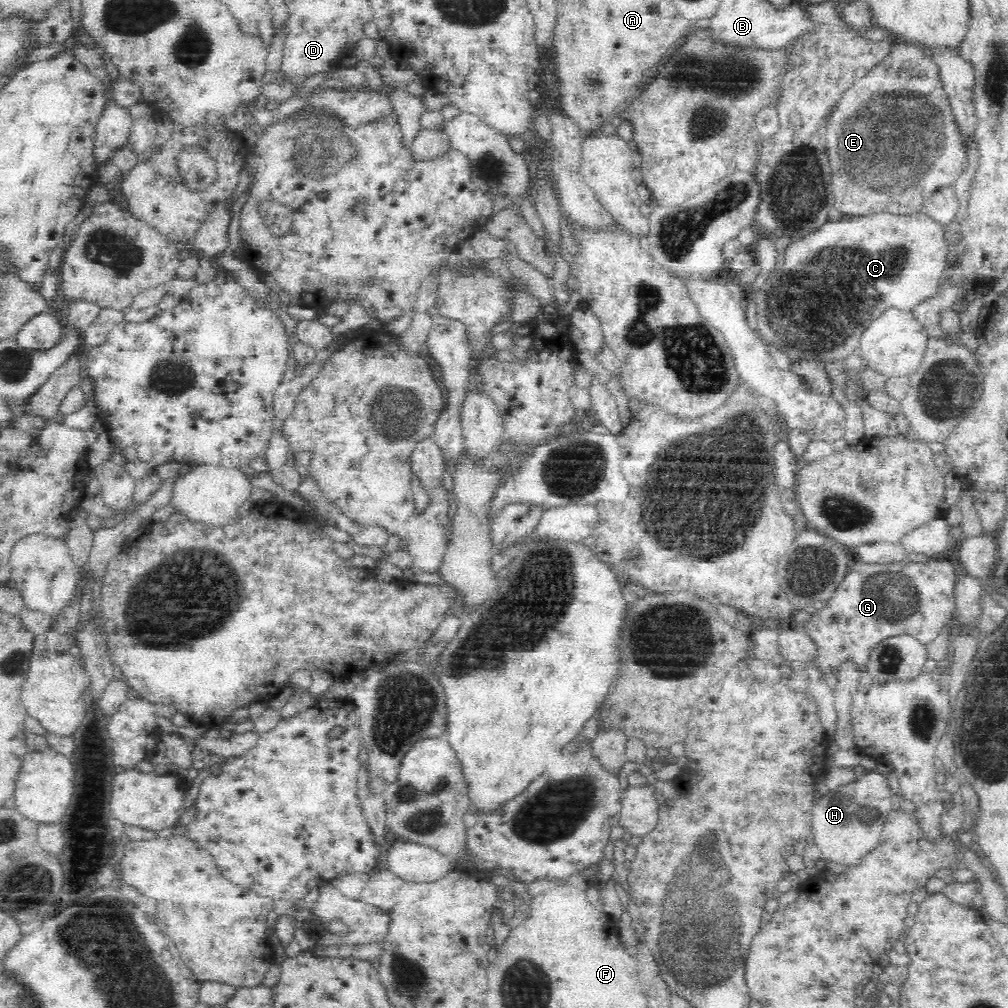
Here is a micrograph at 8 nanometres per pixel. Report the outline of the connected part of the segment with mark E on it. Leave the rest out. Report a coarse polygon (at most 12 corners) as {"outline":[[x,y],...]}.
{"outline":[[918,49],[828,116],[835,217],[916,212],[972,152]]}

